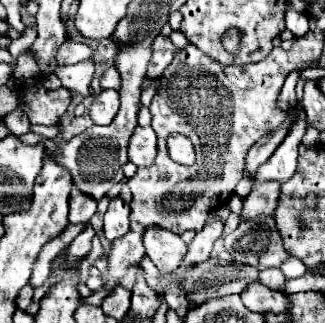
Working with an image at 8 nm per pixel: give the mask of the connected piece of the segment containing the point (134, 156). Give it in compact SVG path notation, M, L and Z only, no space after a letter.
M137 126L135 134L131 136L131 142L129 142L129 160L135 166L145 168L145 166L153 164L155 154L157 154L157 138L155 138L153 128Z

